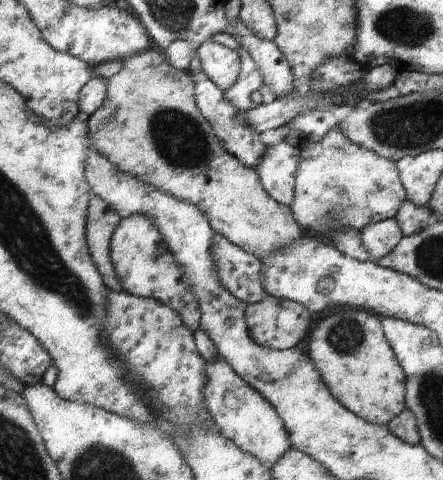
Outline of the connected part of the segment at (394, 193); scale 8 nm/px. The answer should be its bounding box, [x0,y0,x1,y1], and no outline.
[290,126,407,237]

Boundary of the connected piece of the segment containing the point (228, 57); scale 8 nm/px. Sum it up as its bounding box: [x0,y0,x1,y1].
[197,40,241,91]

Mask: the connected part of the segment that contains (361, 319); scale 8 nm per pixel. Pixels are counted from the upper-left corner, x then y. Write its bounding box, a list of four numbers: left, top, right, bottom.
[305,310,407,426]

